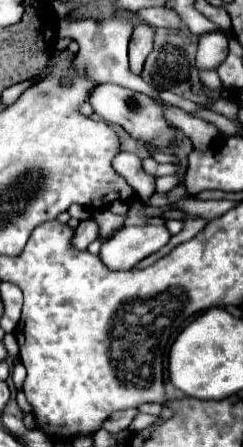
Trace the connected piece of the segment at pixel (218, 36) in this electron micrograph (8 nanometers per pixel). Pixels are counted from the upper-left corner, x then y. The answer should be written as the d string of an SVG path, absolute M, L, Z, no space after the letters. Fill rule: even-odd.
M205 33L199 37L199 49L195 65L199 71L217 69L227 57L227 37L225 33Z

